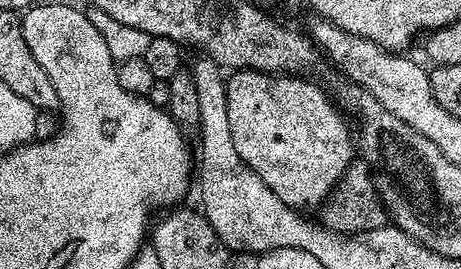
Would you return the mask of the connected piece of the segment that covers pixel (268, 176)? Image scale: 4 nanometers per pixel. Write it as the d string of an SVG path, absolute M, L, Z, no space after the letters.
M243 70L228 79L227 112L231 120L231 136L239 156L288 206L317 206L334 193L341 179L354 165L353 138L349 126L337 106L313 82L304 82L301 76L274 76L256 70Z

